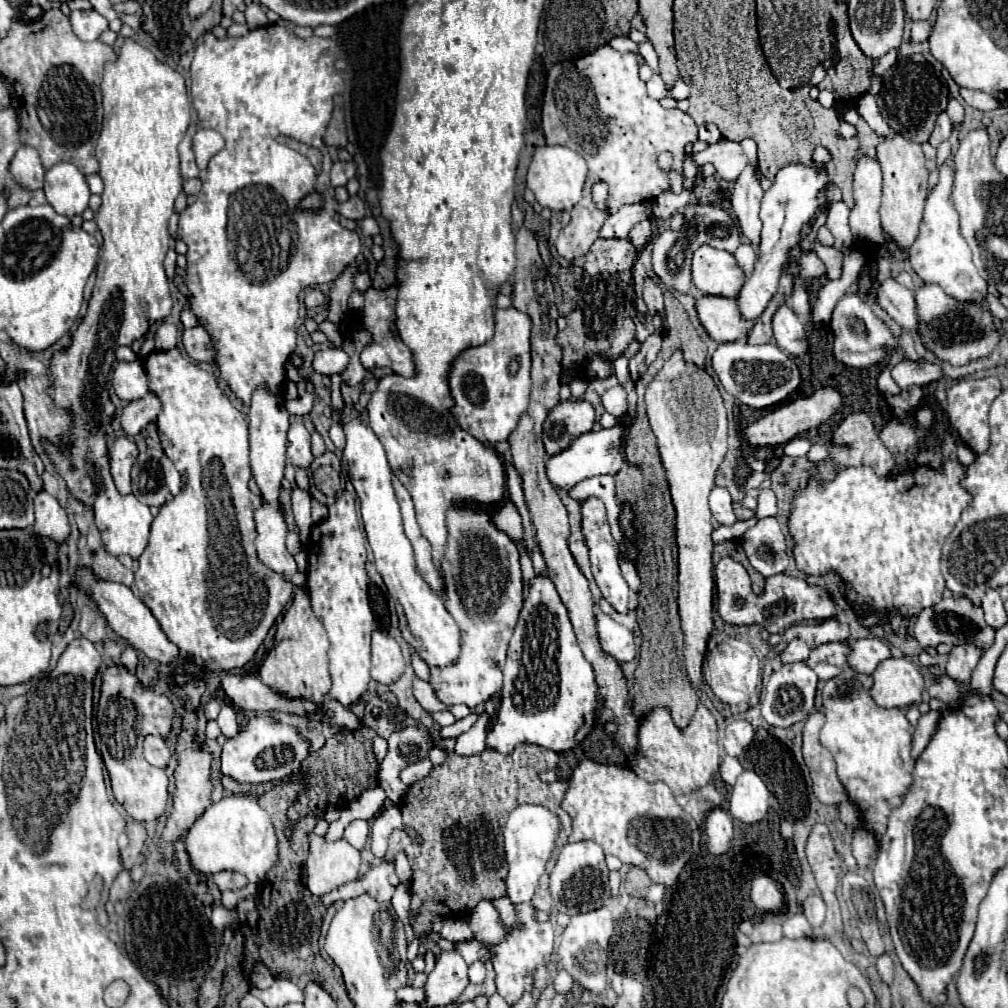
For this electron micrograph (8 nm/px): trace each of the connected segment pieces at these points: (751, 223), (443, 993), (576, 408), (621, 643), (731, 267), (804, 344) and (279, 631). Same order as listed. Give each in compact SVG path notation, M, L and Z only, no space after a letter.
M748 165L742 175L734 183L734 193L732 193L732 209L738 217L738 223L742 227L744 237L752 243L760 243L760 229L762 223L758 219L758 209L760 209L760 199L762 199L762 187L754 177L752 167Z
M456 949L442 951L436 959L434 971L424 985L428 1007L442 1007L460 997L468 985L468 965Z
M582 399L560 401L544 421L544 447L548 455L560 453L576 437L588 433L596 421L594 407Z
M598 611L596 613L596 631L602 645L602 651L618 661L622 667L624 663L630 663L636 657L634 637L632 631L620 623L616 623L610 615Z
M702 245L692 257L692 283L702 295L738 299L738 293L746 281L732 253Z
M782 305L774 313L772 325L774 325L774 339L780 349L784 349L788 355L808 353L810 343L806 337L806 327L788 305Z
M296 589L290 609L276 627L274 647L260 667L260 679L272 689L278 689L278 693L286 693L286 697L310 697L310 701L322 705L330 691L326 651L328 637L316 615L312 613L308 593L306 589Z

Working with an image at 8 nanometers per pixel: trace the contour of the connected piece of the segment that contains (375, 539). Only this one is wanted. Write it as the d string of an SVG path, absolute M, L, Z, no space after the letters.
M358 417L344 423L344 435L346 435L346 447L342 461L360 499L362 521L368 533L370 547L374 551L378 573L382 575L388 593L396 601L402 637L406 639L408 645L412 645L418 651L420 659L426 661L426 665L440 665L440 667L448 665L456 661L460 653L460 633L452 615L442 605L440 597L430 591L430 587L424 583L424 579L418 575L414 567L414 553L402 529L400 507L394 497L390 481L390 465L386 461L384 447L376 437L376 433L368 425L364 425L362 419Z

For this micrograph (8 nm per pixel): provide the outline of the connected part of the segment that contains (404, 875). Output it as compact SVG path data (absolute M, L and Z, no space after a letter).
M403 852L398 853L392 864L400 882L404 885L409 885L412 877L412 870L406 854Z

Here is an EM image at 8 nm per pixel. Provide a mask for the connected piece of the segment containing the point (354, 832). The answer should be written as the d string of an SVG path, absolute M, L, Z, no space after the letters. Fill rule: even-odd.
M356 819L352 821L346 831L344 831L344 839L356 847L358 851L364 851L364 847L368 845L370 835L370 823L368 821L362 821L362 819Z

